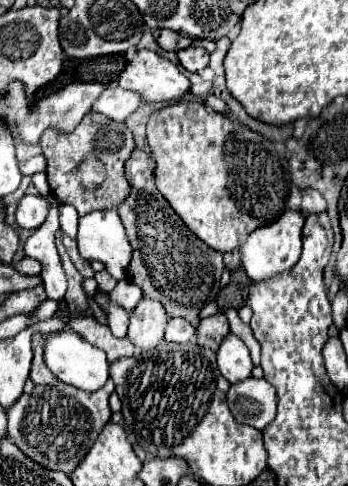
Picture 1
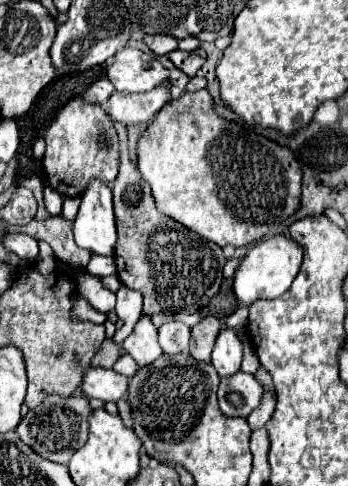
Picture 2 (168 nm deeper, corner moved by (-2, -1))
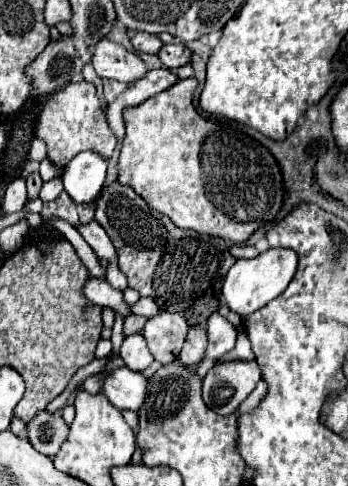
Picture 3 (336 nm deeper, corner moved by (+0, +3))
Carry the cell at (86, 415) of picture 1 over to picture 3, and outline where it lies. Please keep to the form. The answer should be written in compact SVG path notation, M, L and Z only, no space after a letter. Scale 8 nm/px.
M46 410L38 412L36 418L32 422L28 422L26 428L28 428L30 444L38 452L42 452L50 458L60 450L62 442L68 436L68 426L64 424L64 420L60 416L46 412Z

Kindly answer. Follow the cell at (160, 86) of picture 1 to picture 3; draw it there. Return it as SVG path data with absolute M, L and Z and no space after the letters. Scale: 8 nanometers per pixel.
M106 38L92 44L90 52L92 52L92 66L100 78L136 82L146 74L146 66L138 54Z

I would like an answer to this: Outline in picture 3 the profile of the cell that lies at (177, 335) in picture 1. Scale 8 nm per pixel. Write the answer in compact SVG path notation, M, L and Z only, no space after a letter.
M162 312L146 322L142 336L146 338L152 356L162 364L170 364L178 358L180 348L186 340L186 332L188 324L180 314Z

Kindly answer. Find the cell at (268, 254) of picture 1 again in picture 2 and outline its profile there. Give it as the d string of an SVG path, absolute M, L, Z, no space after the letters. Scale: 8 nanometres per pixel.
M276 234L264 242L258 242L256 246L252 246L246 256L242 258L240 266L236 268L236 276L234 276L234 294L242 304L252 304L254 300L260 298L278 298L282 296L292 280L296 278L300 264L302 264L302 248L294 242L288 240L288 236L284 234Z

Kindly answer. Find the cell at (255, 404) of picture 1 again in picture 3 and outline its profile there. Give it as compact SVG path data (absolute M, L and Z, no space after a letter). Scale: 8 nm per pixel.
M222 362L202 378L202 400L216 414L234 414L260 382L256 362Z

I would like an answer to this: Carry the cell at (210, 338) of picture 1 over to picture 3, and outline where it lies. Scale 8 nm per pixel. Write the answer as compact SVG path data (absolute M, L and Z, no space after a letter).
M192 326L188 330L188 336L186 336L186 342L184 342L184 348L180 352L180 362L184 366L192 366L192 364L198 364L206 352L206 330L202 330L200 326Z

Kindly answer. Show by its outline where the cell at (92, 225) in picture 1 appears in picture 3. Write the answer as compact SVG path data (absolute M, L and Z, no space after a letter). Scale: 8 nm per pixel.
M78 152L62 172L64 190L74 202L86 204L96 200L106 178L106 160L98 152Z

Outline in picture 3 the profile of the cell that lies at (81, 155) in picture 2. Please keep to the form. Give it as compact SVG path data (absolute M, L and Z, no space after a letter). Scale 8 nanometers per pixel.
M86 80L70 82L68 86L64 86L62 90L58 90L46 100L34 132L36 132L36 138L46 142L48 160L52 160L60 168L64 168L82 150L94 150L100 156L110 158L116 146L116 136L110 132L106 124L106 116L100 106L96 88Z

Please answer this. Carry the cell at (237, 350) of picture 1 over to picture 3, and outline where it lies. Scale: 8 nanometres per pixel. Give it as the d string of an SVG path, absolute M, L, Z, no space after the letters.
M214 312L210 318L208 318L208 324L206 324L206 332L208 332L208 350L206 350L206 356L204 360L200 362L198 366L198 376L204 376L220 356L224 356L226 352L230 352L236 344L236 330L234 326L222 318L218 312Z

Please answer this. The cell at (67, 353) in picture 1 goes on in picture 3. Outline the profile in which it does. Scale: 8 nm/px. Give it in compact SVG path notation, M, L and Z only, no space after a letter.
M126 366L112 370L104 378L104 394L118 410L132 410L138 412L146 398L148 378L138 372L130 372Z

